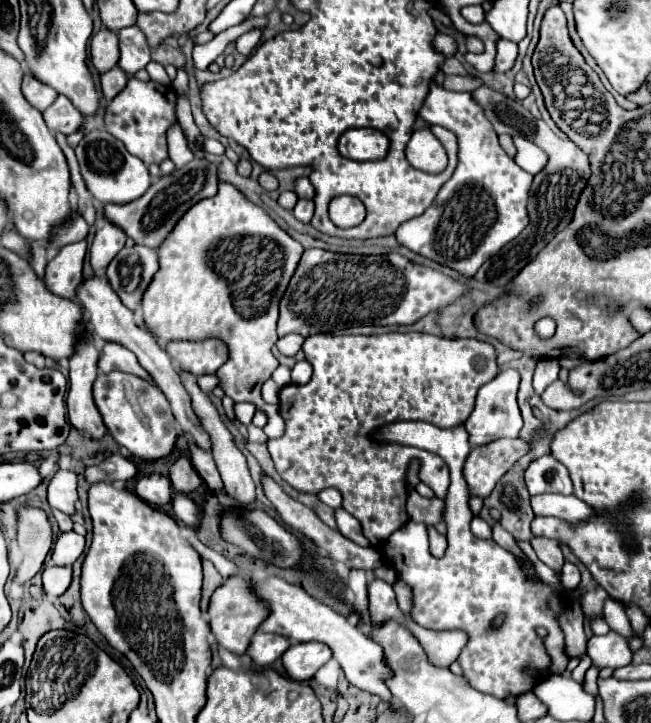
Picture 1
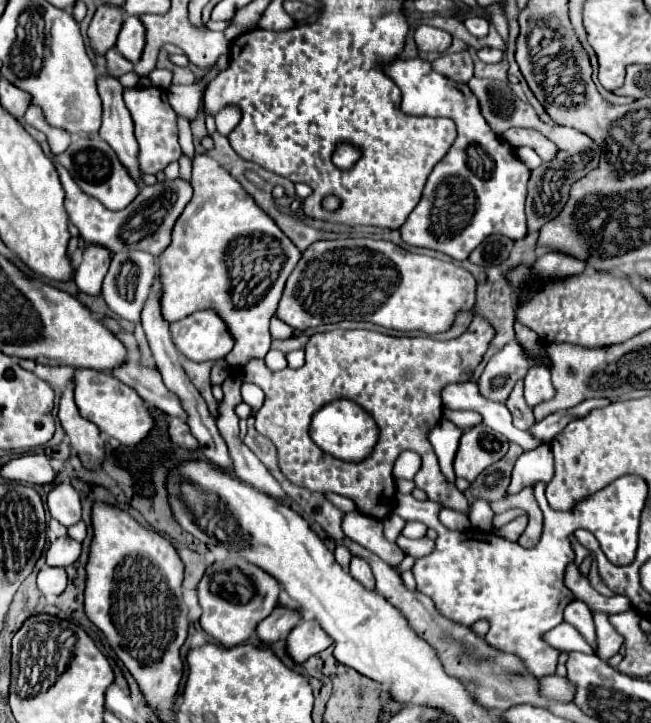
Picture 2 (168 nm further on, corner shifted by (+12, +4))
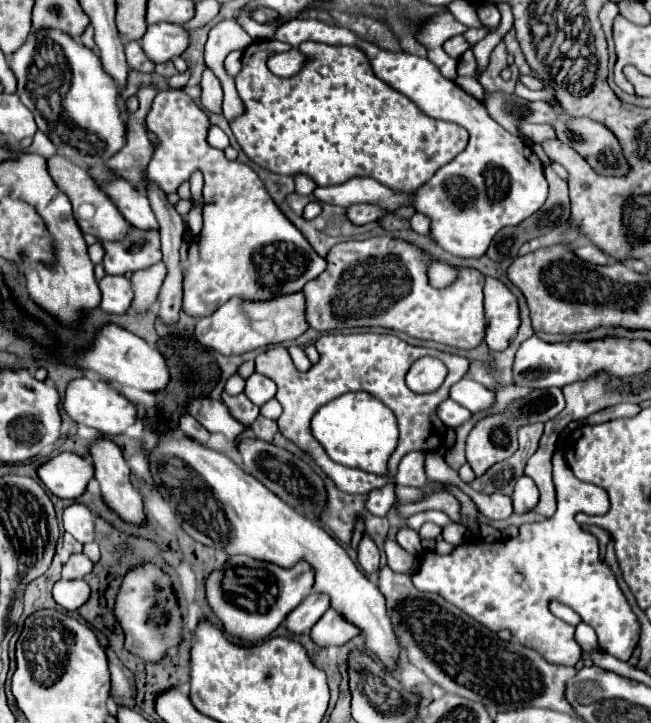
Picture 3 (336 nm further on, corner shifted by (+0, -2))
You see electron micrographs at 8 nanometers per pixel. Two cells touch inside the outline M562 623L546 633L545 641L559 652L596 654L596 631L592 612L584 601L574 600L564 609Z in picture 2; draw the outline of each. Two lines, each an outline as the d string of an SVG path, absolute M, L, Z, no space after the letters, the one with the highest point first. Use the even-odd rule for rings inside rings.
M572 601L572 603L569 603L568 606L565 607L563 619L565 623L570 623L570 625L574 626L576 630L586 638L587 643L592 646L594 654L596 654L597 636L594 630L595 625L592 612L588 608L588 605L586 605L584 601Z
M562 622L554 627L551 632L546 633L545 641L558 649L559 652L582 652L583 654L594 654L592 646L570 623Z

